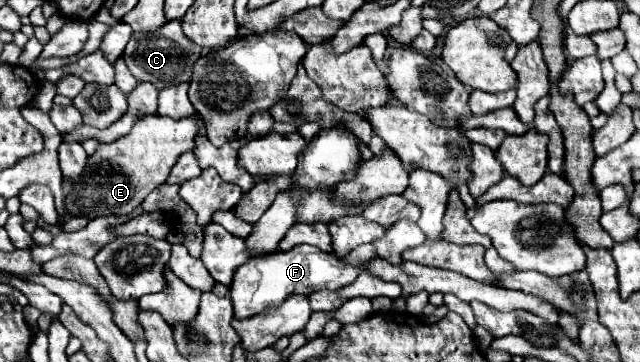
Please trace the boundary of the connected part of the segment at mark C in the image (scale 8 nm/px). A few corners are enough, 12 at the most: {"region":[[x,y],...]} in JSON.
{"region":[[179,20],[133,32],[123,60],[157,88],[191,80],[203,48]]}

